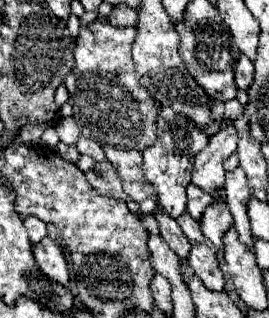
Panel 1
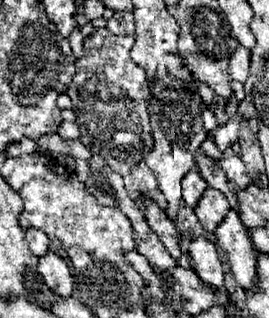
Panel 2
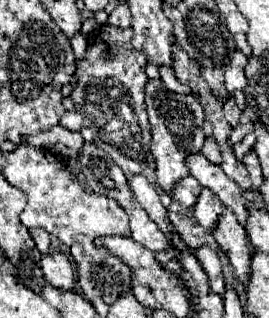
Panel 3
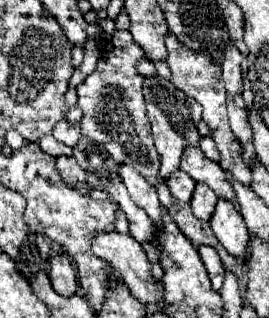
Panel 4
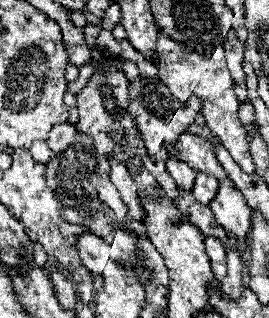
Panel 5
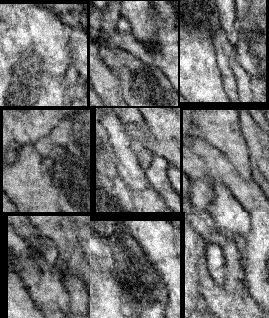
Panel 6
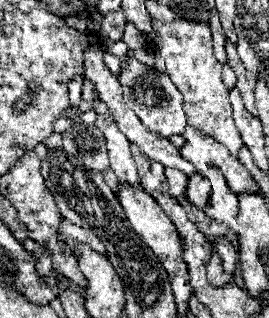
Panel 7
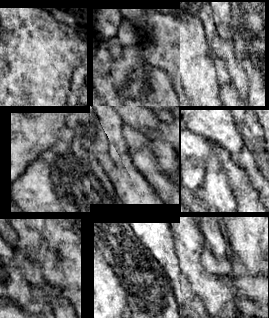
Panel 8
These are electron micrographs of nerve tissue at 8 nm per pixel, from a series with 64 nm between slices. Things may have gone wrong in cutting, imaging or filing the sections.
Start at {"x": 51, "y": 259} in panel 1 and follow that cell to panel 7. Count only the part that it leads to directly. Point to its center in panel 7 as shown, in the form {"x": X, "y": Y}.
{"x": 73, "y": 303}

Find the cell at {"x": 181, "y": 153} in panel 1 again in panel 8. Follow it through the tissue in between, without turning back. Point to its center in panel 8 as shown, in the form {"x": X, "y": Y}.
{"x": 148, "y": 91}

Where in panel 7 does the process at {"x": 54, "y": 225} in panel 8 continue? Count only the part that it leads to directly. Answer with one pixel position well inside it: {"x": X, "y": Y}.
{"x": 76, "y": 236}

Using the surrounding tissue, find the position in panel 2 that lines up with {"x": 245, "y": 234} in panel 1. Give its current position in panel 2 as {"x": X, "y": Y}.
{"x": 244, "y": 227}

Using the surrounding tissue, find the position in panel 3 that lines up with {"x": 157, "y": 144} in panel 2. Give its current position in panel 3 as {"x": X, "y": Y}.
{"x": 156, "y": 137}

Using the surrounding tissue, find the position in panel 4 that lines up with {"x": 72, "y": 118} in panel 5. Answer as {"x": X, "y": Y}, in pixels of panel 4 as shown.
{"x": 76, "y": 110}

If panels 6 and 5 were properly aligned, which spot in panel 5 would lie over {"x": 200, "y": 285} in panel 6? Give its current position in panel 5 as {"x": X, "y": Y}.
{"x": 199, "y": 278}

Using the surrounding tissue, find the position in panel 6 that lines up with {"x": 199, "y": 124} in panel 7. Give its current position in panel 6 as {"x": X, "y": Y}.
{"x": 206, "y": 134}

